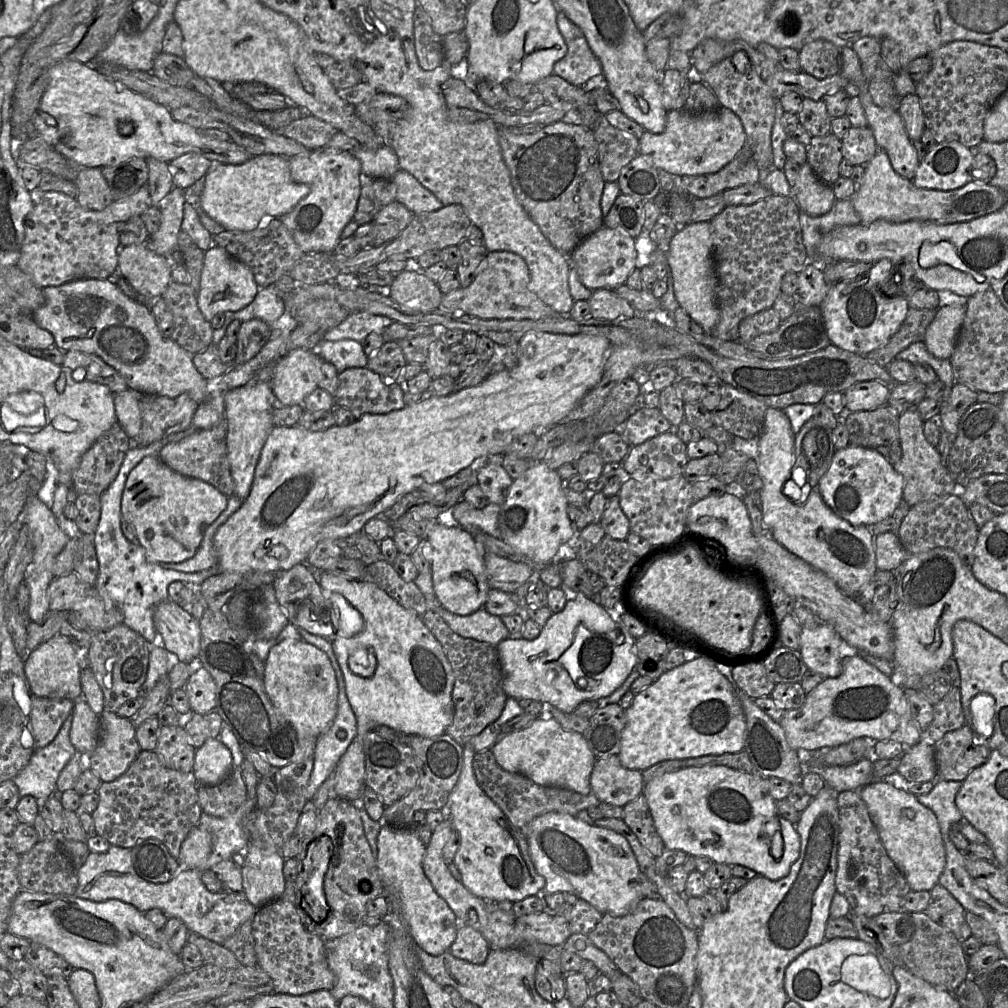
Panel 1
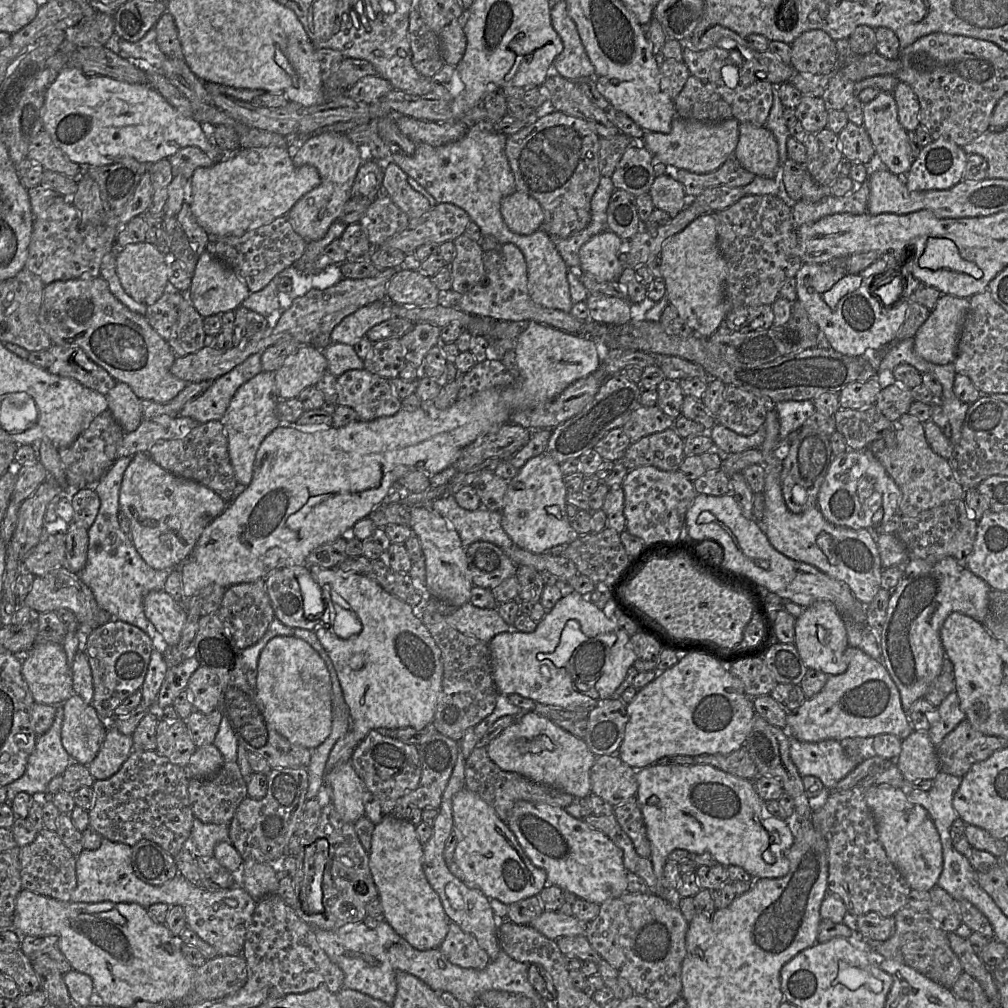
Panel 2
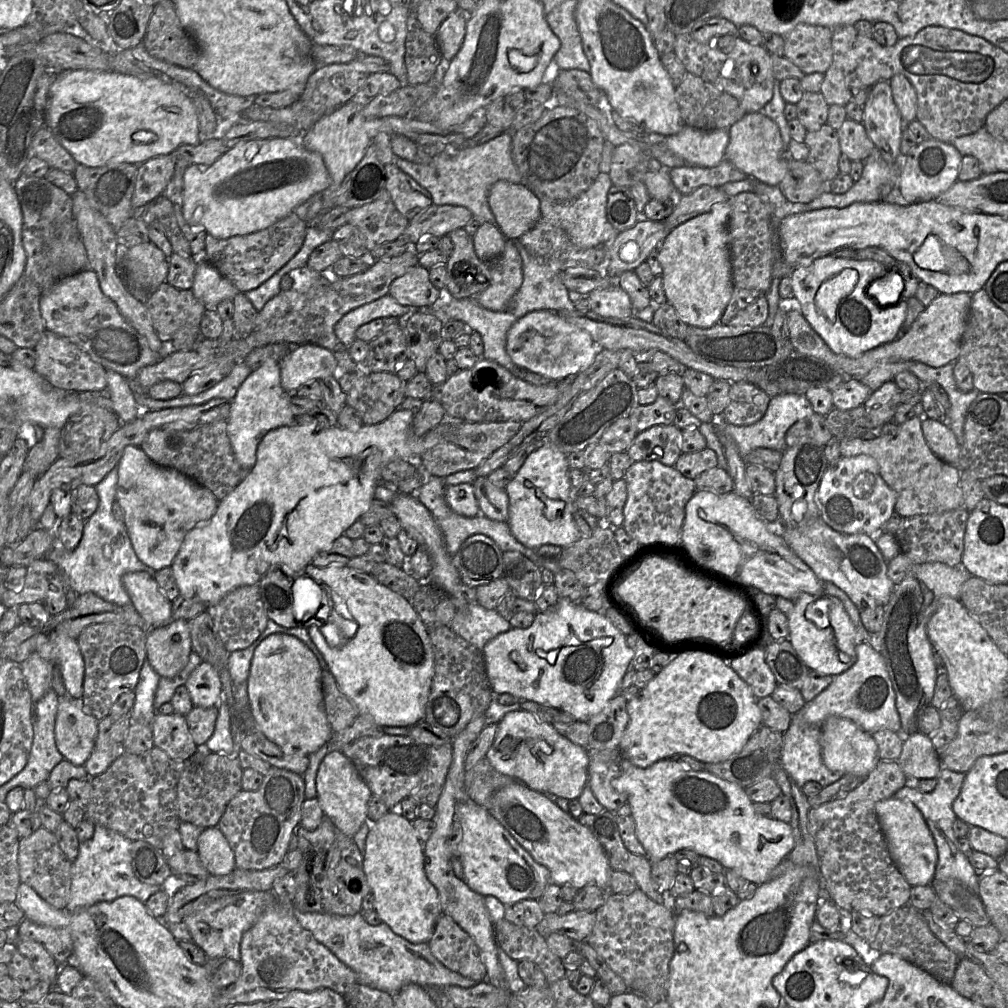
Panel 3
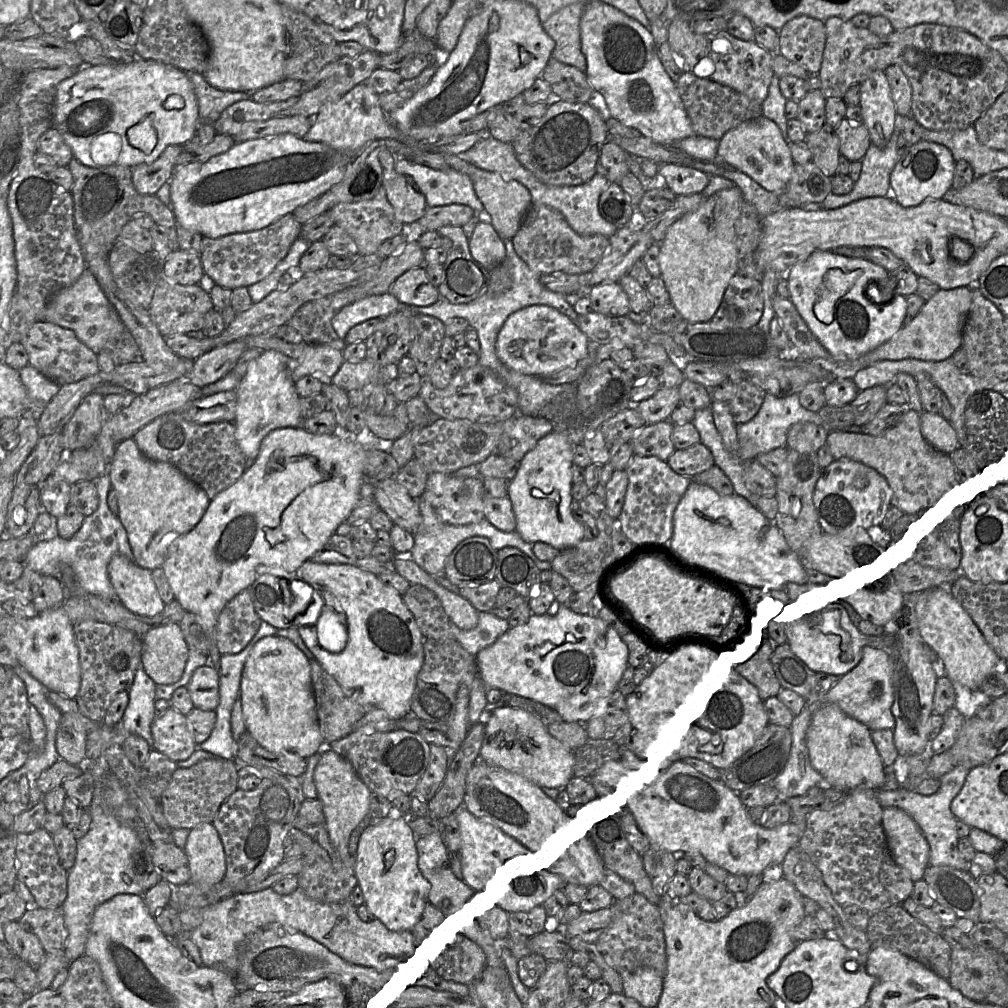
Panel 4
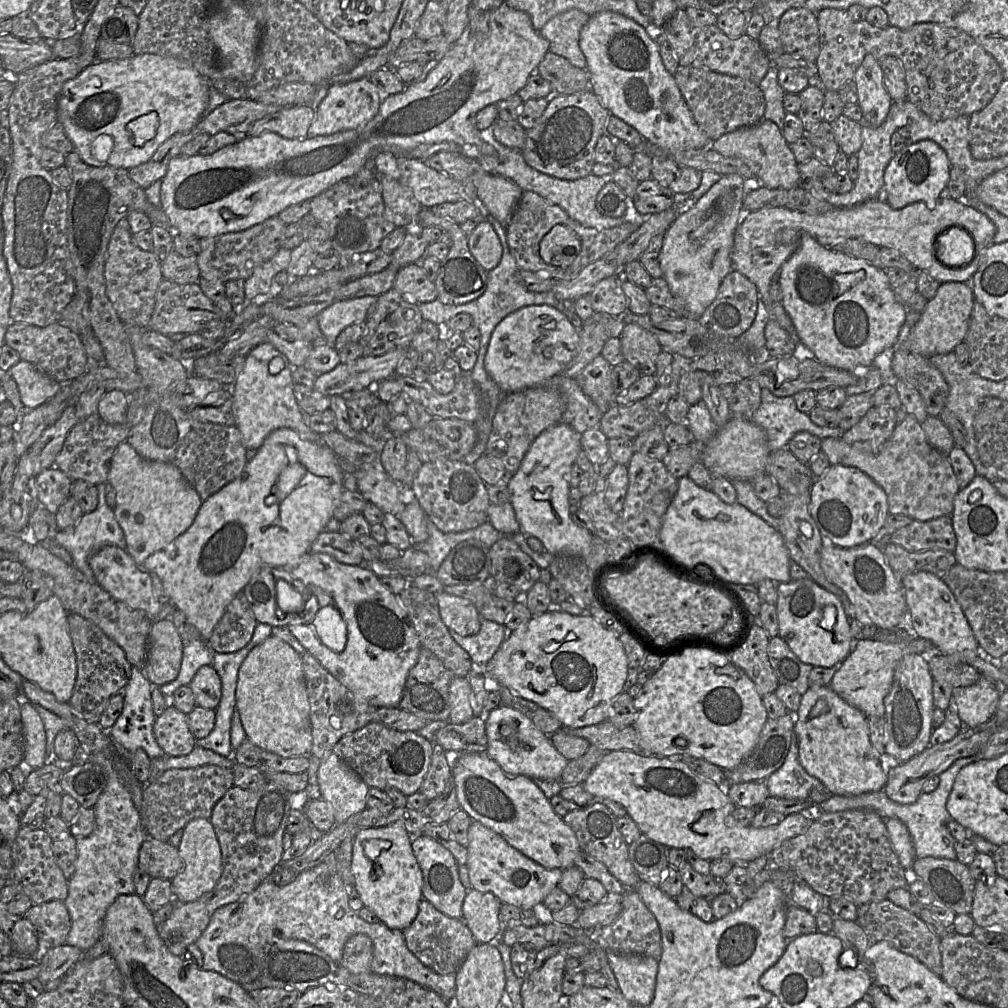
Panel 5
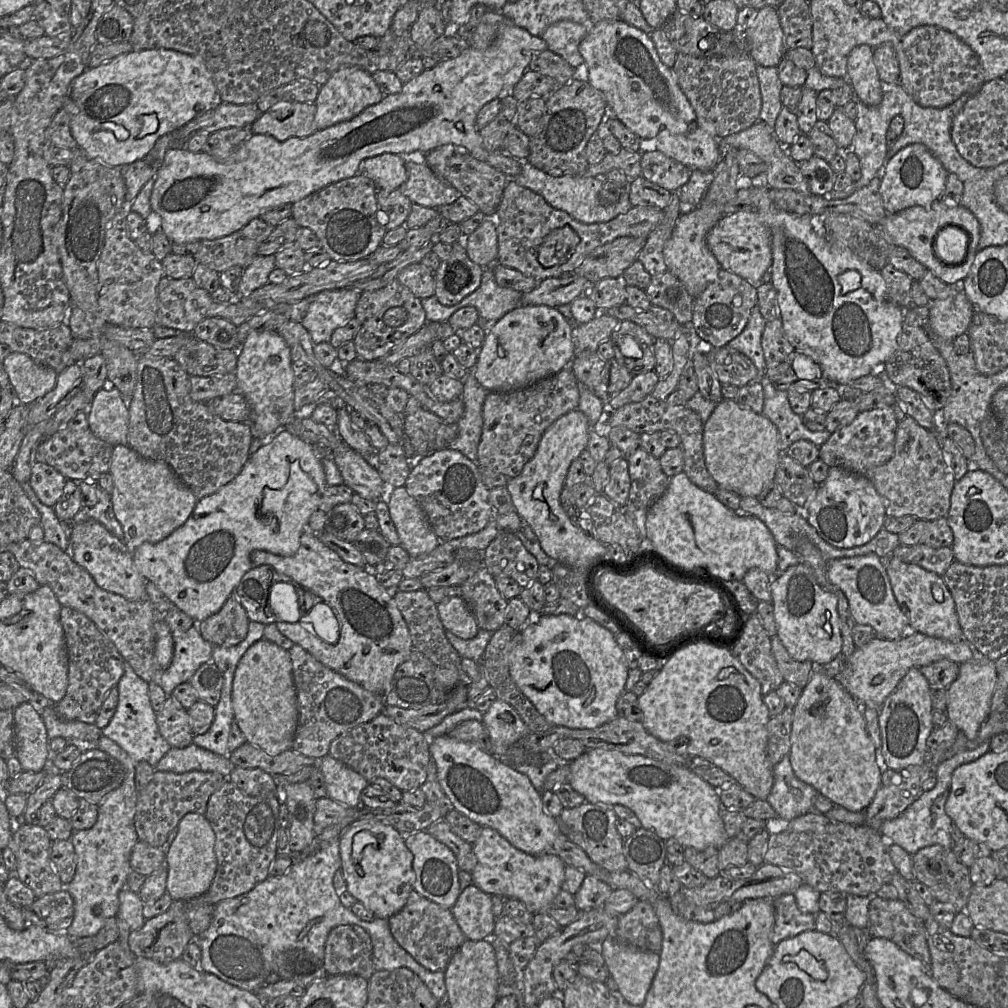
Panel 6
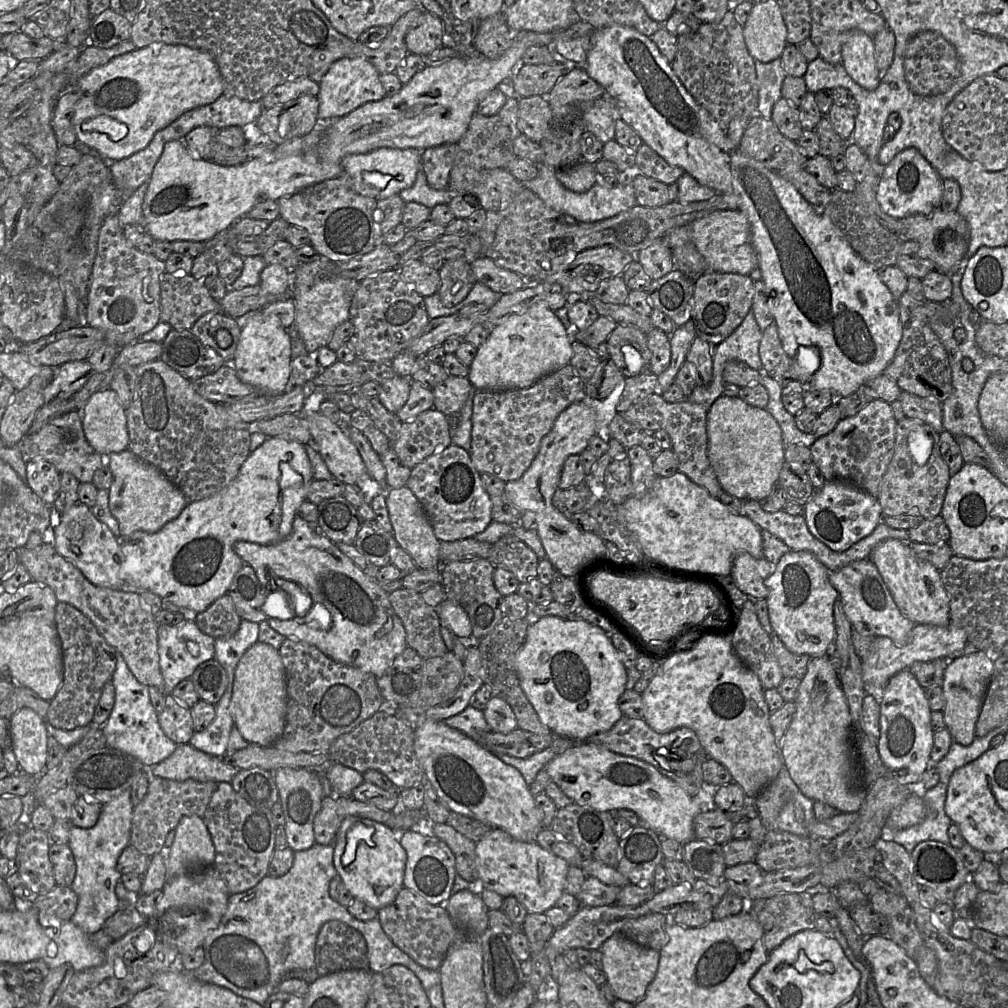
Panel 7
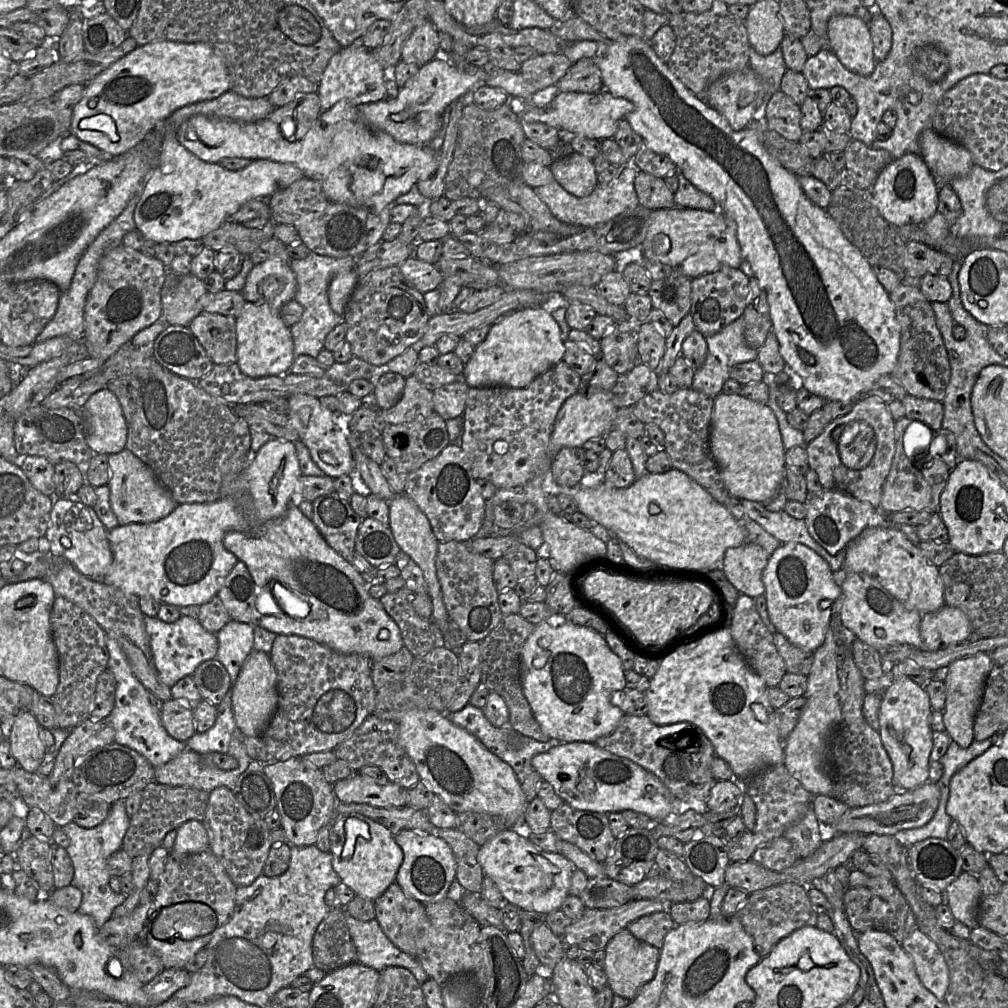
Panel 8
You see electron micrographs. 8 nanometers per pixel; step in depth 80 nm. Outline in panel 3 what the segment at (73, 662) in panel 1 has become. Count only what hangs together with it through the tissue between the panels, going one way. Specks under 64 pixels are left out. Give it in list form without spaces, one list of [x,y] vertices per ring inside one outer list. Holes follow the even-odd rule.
[[[34,652],[21,663],[21,668],[34,704],[52,689],[56,673],[55,667],[51,662]]]

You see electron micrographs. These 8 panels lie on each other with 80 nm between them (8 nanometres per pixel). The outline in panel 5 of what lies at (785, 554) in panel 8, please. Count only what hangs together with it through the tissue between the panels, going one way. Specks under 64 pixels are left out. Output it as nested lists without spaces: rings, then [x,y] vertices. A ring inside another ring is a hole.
[[[811,578],[779,583],[777,594],[778,636],[803,663],[830,668],[847,658],[855,641],[850,632],[850,619],[836,595]]]

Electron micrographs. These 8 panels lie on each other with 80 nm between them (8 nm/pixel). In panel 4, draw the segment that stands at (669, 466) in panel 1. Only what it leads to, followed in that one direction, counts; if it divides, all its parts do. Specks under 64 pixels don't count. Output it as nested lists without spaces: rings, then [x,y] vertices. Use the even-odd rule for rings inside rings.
[[[662,421],[643,427],[630,441],[635,455],[657,457],[667,462],[676,450],[671,440],[674,425],[670,421]]]

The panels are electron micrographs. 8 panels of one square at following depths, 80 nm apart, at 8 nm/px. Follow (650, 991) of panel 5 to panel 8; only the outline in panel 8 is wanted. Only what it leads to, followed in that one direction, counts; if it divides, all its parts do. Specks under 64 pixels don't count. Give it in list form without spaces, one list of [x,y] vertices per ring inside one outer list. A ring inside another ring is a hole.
[[[627,928],[620,930],[606,945],[603,971],[607,985],[614,995],[629,1001],[635,999],[640,989],[655,975],[660,950],[635,938]]]

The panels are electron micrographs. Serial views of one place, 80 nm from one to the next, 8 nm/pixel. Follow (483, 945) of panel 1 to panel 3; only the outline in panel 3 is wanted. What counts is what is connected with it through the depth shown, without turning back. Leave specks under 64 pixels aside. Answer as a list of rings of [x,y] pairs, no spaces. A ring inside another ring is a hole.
[[[441,914],[428,942],[434,957],[449,970],[476,982],[487,980],[487,969],[471,936],[450,916]]]

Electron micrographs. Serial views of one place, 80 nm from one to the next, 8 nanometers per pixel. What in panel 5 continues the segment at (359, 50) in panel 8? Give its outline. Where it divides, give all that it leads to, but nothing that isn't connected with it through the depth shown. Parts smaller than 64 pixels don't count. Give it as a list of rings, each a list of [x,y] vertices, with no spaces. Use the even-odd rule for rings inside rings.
[[[369,77],[342,84],[332,84],[316,109],[307,137],[331,135],[340,131],[355,129],[370,121],[377,114],[382,100],[383,95]]]

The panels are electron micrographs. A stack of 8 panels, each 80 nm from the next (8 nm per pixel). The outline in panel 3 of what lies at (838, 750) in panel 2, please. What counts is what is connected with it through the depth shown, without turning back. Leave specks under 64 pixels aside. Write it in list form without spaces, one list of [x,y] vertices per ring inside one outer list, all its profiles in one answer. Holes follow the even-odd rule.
[[[802,709],[792,715],[790,726],[783,734],[780,765],[800,788],[808,781],[815,781],[824,788],[835,783],[843,776],[840,772],[829,770],[823,763],[820,746],[820,725],[805,722],[802,717]]]

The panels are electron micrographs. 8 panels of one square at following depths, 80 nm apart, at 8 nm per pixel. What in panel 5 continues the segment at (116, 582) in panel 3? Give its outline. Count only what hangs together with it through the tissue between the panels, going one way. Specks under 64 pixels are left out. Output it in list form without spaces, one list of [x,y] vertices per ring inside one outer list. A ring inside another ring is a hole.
[[[106,483],[96,485],[98,490],[97,508],[90,513],[83,513],[80,519],[71,527],[57,533],[55,541],[64,547],[73,559],[73,565],[77,567],[90,581],[96,581],[93,571],[89,565],[90,558],[101,548],[114,545],[126,550],[124,532],[119,526],[114,511],[106,502]]]

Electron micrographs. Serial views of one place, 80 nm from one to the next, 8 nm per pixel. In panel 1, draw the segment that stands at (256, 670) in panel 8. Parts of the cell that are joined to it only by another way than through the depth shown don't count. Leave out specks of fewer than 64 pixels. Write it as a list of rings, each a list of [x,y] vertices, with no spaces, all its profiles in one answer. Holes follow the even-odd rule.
[[[284,639],[273,646],[265,660],[265,690],[277,710],[304,735],[318,738],[337,712],[338,685],[327,654],[303,639]]]

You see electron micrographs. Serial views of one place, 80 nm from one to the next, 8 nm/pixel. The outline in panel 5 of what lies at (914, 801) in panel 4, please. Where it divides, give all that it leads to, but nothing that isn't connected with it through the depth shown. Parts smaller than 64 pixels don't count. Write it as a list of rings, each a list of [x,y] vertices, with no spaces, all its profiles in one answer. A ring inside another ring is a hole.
[[[976,756],[956,760],[947,770],[939,775],[940,783],[938,788],[931,793],[923,792],[912,804],[897,803],[891,800],[883,790],[880,790],[878,792],[867,792],[857,796],[832,795],[823,803],[815,806],[813,813],[833,813],[865,809],[876,812],[883,819],[897,818],[907,826],[917,858],[936,857],[957,860],[955,851],[957,841],[949,830],[949,823],[953,818],[947,811],[946,804],[960,770],[975,761],[977,761]]]

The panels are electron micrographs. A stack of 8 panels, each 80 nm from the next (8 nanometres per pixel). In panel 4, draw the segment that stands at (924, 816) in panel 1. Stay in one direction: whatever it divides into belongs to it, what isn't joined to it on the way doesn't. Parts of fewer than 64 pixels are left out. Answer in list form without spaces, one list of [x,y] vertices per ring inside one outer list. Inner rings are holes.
[[[889,807],[883,809],[882,825],[895,862],[913,882],[922,880],[930,865],[930,847],[916,822],[905,811]]]

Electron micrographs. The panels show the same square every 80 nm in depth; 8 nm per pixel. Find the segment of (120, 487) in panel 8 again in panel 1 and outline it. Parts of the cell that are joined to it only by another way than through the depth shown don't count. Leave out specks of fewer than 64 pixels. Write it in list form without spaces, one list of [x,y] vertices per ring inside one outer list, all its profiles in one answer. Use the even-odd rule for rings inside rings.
[[[146,456],[129,473],[122,494],[121,514],[136,530],[137,543],[145,550],[150,562],[180,563],[192,558],[200,547],[205,530],[225,510],[228,497],[211,484],[192,477],[183,476],[157,457]]]

